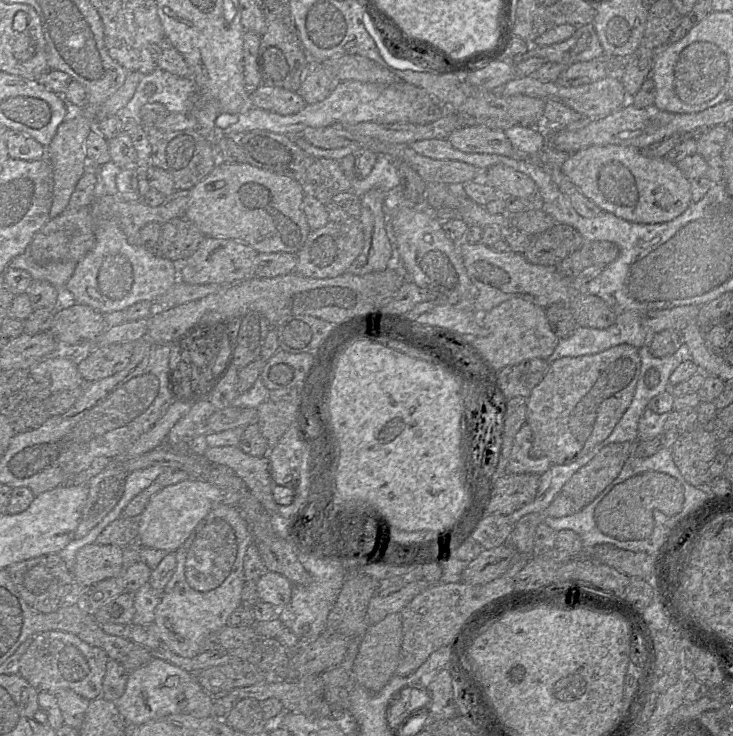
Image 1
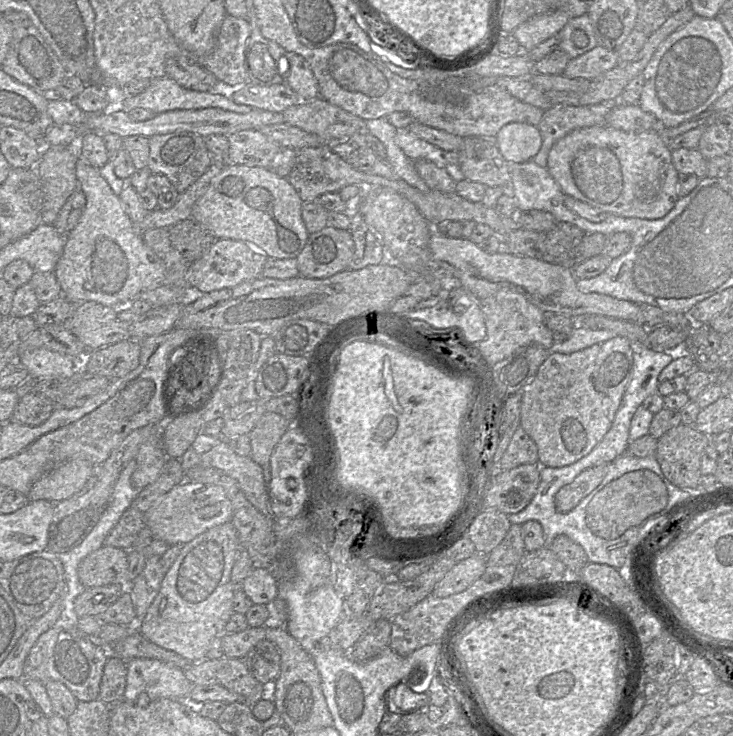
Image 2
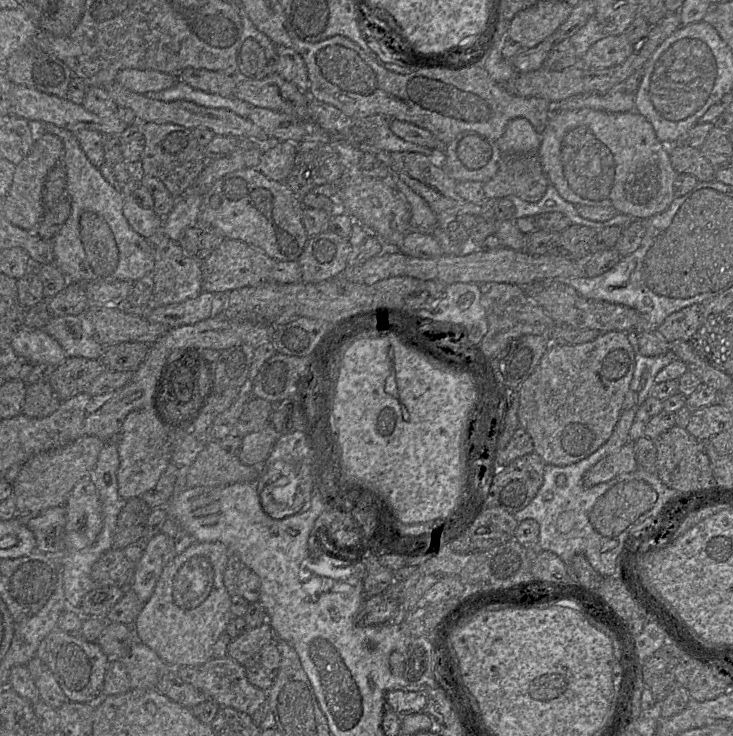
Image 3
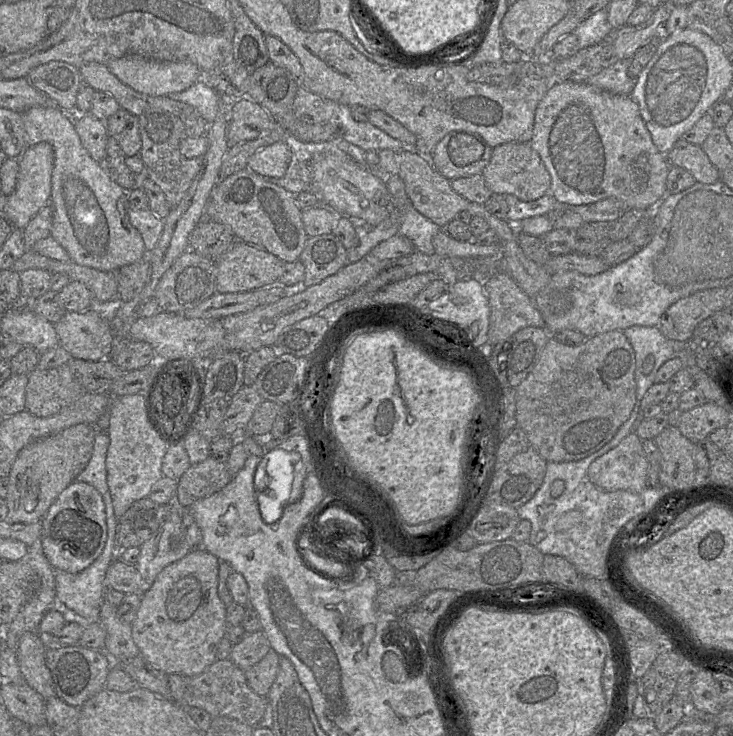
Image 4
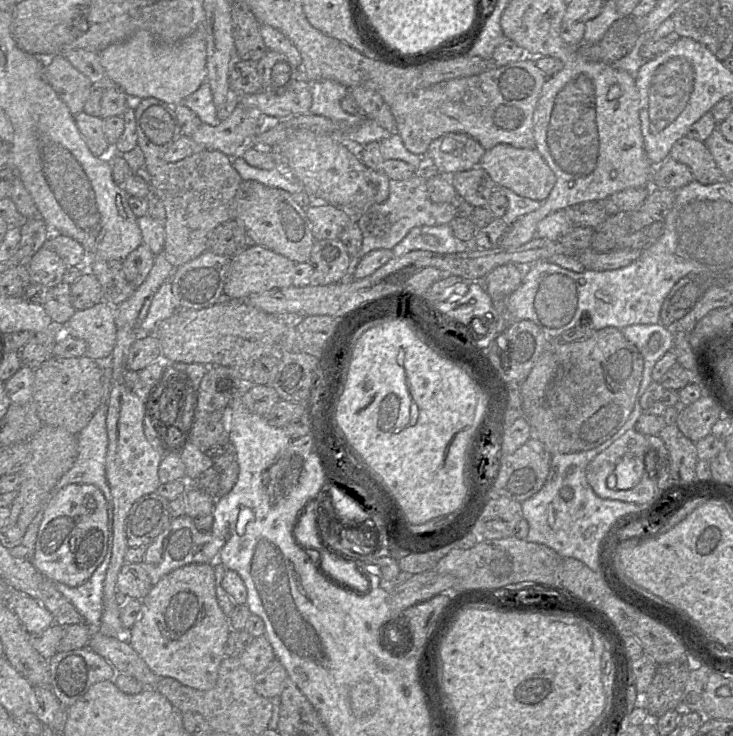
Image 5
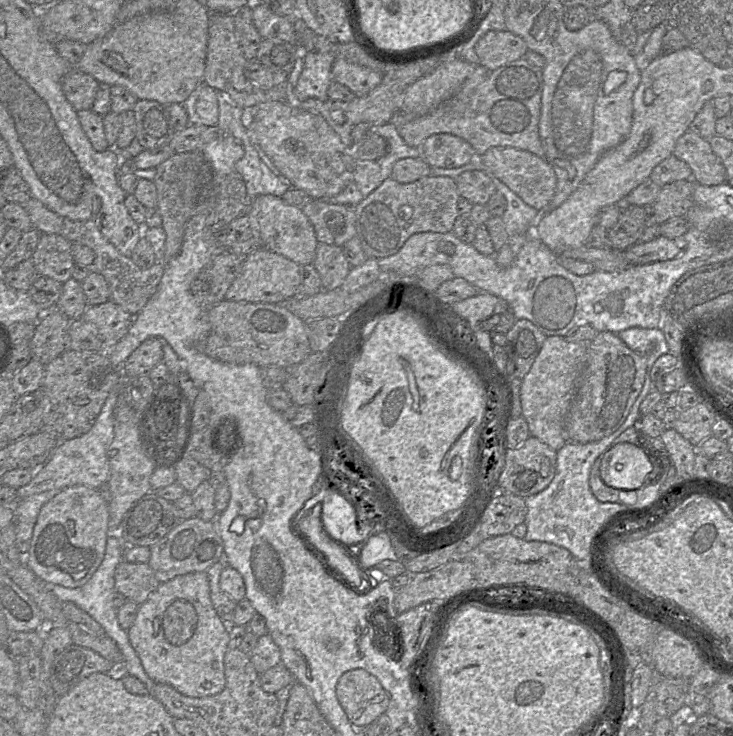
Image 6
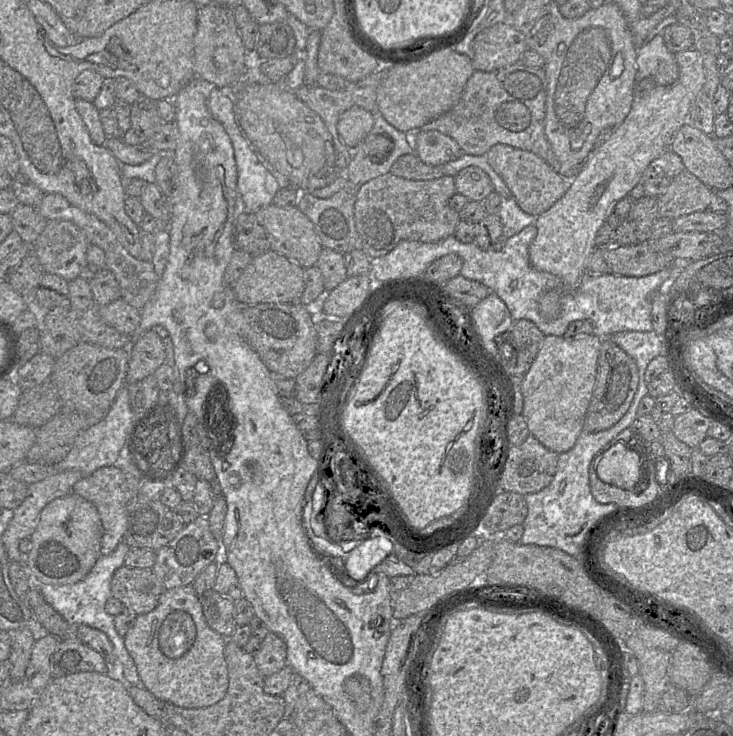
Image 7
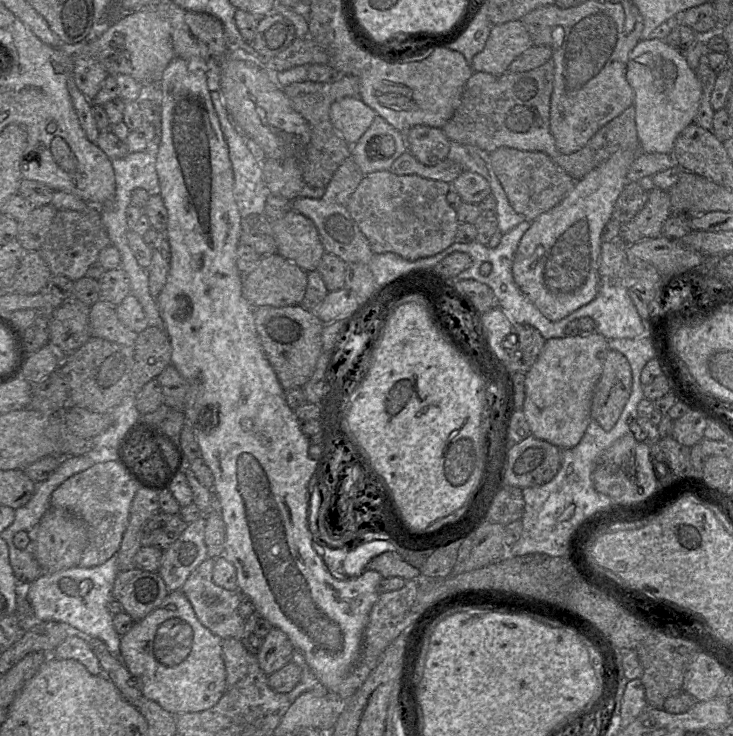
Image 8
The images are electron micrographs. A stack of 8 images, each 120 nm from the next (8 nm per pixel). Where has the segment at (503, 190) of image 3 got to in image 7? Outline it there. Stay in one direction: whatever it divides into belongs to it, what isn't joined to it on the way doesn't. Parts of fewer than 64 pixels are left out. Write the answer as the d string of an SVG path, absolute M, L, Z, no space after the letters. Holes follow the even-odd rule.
M496 144L484 156L519 208L532 216L539 216L547 211L564 195L568 188L568 180L531 152L504 144Z

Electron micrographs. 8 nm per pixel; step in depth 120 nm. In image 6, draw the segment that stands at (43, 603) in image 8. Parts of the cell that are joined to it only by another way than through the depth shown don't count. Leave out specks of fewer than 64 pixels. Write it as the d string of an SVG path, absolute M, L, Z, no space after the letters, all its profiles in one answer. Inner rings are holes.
M111 528L111 533L106 544L106 551L105 551L104 559L101 562L98 569L96 570L96 572L93 574L93 576L90 578L90 580L86 584L80 587L76 587L76 588L67 588L61 585L49 585L49 586L51 586L52 592L56 595L56 597L61 602L73 602L78 608L86 612L89 616L91 616L97 623L99 623L102 626L102 628L106 632L106 635L116 642L117 646L119 647L122 653L123 664L121 667L118 667L118 673L124 672L136 677L146 686L146 688L150 692L156 683L148 676L145 669L141 665L140 659L136 651L133 649L132 645L130 644L130 641L128 638L128 632L120 626L118 622L118 616L117 616L118 609L116 609L113 603L114 594L116 591L115 590L115 570L117 566L124 560L124 550L125 550L125 546L123 542L121 541L117 533L112 533L112 528Z

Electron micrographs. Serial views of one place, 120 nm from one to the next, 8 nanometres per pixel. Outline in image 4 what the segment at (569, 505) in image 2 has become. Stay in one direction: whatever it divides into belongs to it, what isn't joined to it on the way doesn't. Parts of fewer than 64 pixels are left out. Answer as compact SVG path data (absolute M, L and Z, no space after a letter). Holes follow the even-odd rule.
M635 432L628 434L616 447L590 464L588 477L604 491L642 492L647 487L648 477L642 440Z

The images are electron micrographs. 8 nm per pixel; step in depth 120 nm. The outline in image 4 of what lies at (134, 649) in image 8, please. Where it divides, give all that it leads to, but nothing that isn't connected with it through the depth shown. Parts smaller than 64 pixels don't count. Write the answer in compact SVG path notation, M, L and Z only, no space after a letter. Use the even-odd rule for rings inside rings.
M204 548L192 549L184 558L166 566L156 577L149 590L141 595L136 618L130 624L132 638L140 656L166 675L196 676L203 673L217 660L217 650L226 636L227 607L218 595L220 560Z

